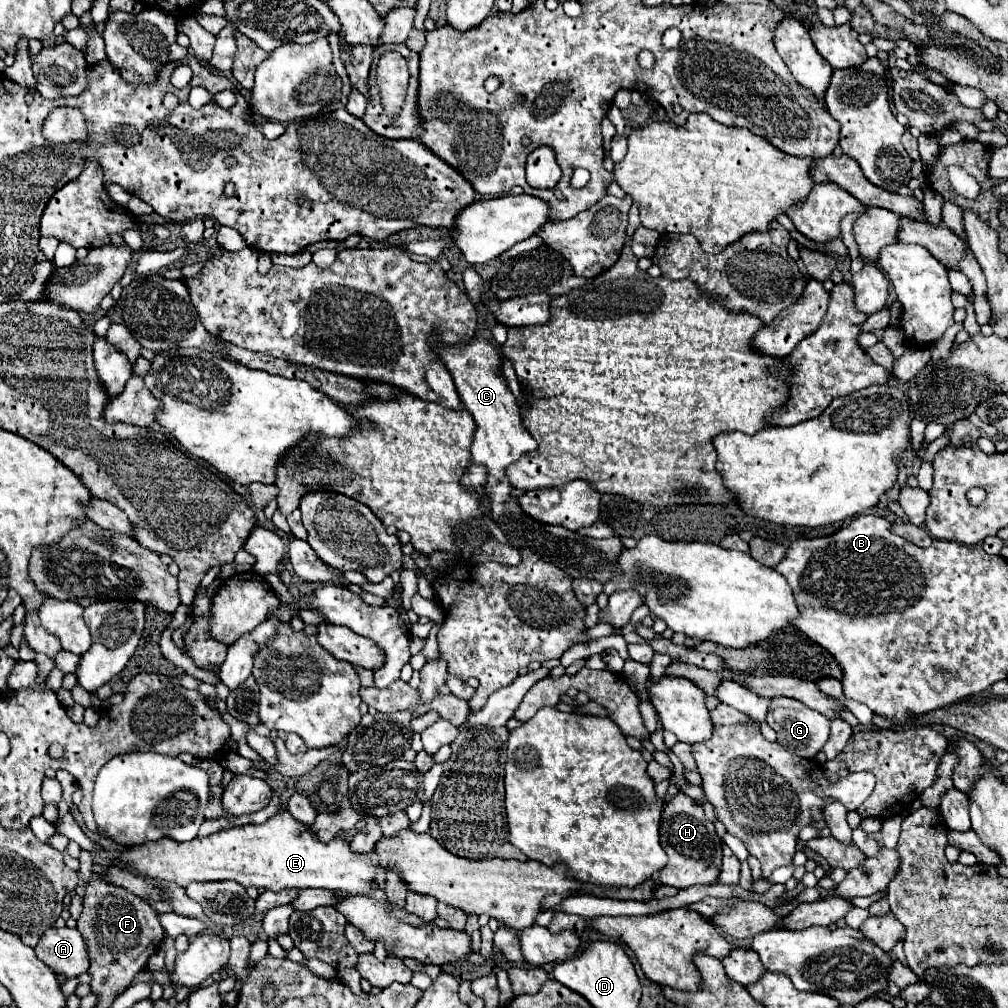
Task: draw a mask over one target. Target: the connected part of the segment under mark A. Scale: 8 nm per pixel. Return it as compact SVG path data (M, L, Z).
M47 929L35 945L35 953L49 969L65 977L79 977L89 969L87 945L77 929Z

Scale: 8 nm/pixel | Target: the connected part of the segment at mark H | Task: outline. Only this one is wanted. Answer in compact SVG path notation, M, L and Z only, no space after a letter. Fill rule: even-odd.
M677 793L669 799L661 819L661 845L669 857L665 869L659 871L659 881L669 887L687 889L693 885L713 885L721 873L721 839L715 833L711 821L705 819L703 807L693 805L693 801Z

